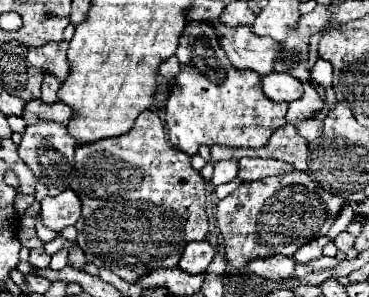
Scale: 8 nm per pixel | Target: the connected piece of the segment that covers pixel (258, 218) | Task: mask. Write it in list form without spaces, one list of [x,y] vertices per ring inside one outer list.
[[[304,171],[242,183],[238,191],[216,205],[216,221],[226,243],[226,261],[230,267],[242,271],[258,257],[278,253],[292,257],[306,241],[328,235],[344,205],[346,199],[318,187]]]

